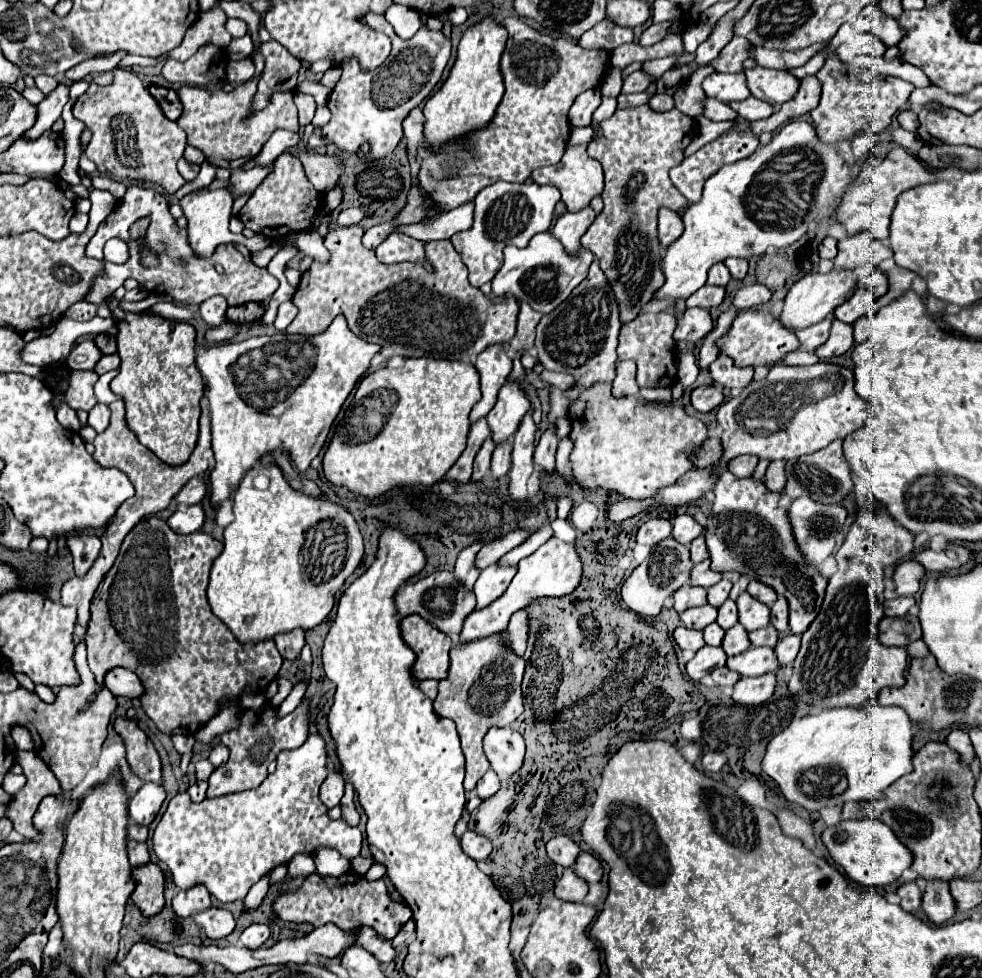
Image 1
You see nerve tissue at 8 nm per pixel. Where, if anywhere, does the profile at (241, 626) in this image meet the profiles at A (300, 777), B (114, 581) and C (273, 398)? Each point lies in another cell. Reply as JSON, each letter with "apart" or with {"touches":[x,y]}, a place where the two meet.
{"A":"apart","B":{"touches":[217,616]},"C":{"touches":[241,480]}}

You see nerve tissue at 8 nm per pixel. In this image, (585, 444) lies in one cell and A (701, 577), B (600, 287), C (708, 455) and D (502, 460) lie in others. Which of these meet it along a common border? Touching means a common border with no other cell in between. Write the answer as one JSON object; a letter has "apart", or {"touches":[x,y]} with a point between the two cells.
{"A":"apart","B":{"touches":[583,390]},"C":{"touches":[698,450]},"D":"apart"}

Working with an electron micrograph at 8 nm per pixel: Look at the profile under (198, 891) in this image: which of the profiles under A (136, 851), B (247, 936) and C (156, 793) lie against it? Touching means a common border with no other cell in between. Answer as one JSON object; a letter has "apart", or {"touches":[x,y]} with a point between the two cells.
{"A":"apart","B":"apart","C":"apart"}

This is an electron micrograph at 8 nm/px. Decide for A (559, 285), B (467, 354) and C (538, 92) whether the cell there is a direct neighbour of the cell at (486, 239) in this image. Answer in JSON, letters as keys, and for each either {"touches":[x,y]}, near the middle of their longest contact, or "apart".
{"A":{"touches":[516,246]},"B":{"touches":[456,251]},"C":{"touches":[501,180]}}

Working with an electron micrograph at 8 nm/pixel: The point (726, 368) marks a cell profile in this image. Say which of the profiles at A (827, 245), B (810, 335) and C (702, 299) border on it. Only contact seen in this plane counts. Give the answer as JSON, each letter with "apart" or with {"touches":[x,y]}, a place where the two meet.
{"A":"apart","B":"apart","C":"apart"}

